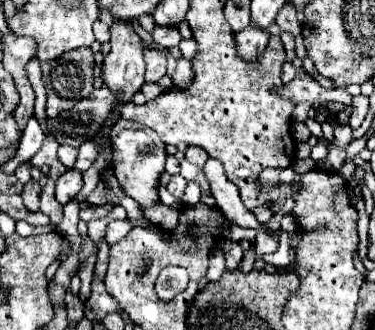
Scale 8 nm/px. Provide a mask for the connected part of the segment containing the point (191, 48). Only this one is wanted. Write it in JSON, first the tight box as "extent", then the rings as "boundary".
{"extent":[179,39,197,61],"boundary":[[[189,39],[189,41],[181,41],[179,43],[179,49],[181,49],[181,53],[183,53],[183,57],[187,59],[187,61],[193,61],[195,59],[195,55],[197,55],[197,43],[195,43],[195,39]]]}

